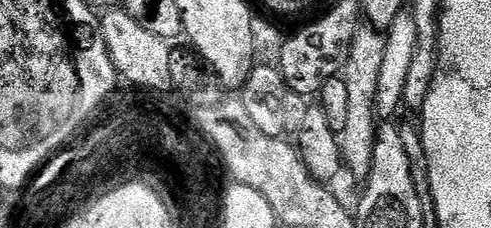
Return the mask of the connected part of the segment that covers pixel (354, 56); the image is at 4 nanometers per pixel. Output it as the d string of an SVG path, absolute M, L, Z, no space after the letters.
M369 26L359 27L352 38L352 50L348 50L348 58L341 70L344 87L348 89L348 122L344 122L344 130L336 133L343 169L358 179L365 181L372 168L372 150L376 142L376 134L380 121L374 115L376 106L376 82L380 82L380 66L384 63L384 46L386 37L379 29Z

